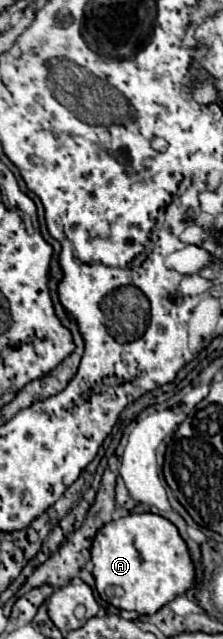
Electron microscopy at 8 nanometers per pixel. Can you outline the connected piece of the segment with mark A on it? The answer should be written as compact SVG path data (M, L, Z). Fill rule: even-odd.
M128 513L116 521L106 523L94 537L92 563L94 563L92 575L96 579L96 589L100 593L100 599L104 599L106 603L118 609L136 611L138 615L154 615L160 607L170 603L174 597L194 587L194 579L196 579L192 557L176 525L154 513Z

